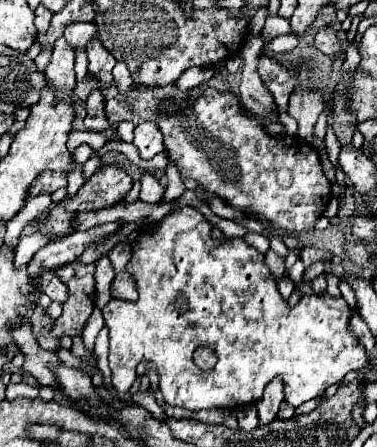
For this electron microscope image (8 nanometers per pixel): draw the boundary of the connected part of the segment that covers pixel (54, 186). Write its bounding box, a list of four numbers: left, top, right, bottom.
[27,171,67,199]

